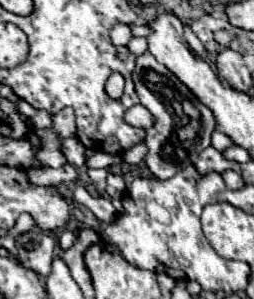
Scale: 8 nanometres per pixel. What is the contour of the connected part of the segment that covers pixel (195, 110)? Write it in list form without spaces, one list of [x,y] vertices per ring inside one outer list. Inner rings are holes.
[[[144,52],[136,58],[132,80],[136,84],[140,104],[144,104],[156,116],[156,124],[146,130],[146,140],[144,140],[148,144],[146,166],[156,178],[168,180],[176,172],[188,166],[194,166],[194,162],[198,160],[198,154],[206,146],[210,146],[210,136],[214,132],[214,116],[150,52]]]

